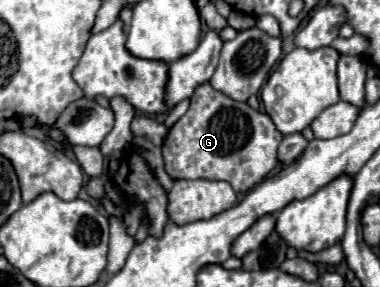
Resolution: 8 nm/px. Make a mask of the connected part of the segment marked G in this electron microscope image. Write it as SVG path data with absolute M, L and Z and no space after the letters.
M206 82L196 88L188 112L168 130L162 154L166 172L174 180L224 180L230 182L238 194L246 194L280 164L278 146L282 138L268 114L250 108L246 102L228 98Z

